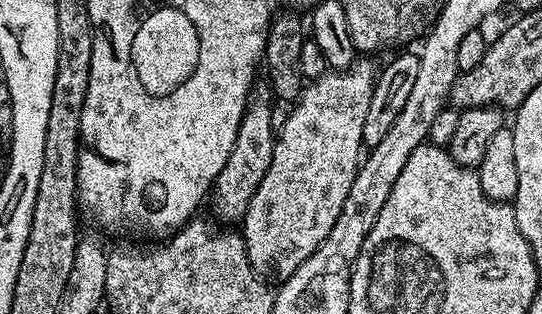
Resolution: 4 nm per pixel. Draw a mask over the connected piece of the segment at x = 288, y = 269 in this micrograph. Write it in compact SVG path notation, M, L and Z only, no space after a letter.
M358 59L349 69L327 71L317 80L311 80L291 108L295 109L286 113L284 127L274 142L272 163L268 163L268 172L264 174L260 187L256 187L256 195L252 195L246 216L240 222L248 259L267 283L288 280L296 267L300 267L300 263L304 263L304 259L312 256L320 243L328 239L328 231L336 227L336 219L344 208L344 199L348 199L348 191L352 191L352 179L356 179L364 153L364 118L368 115L368 103L372 103L376 80L376 68L370 61L373 60Z

